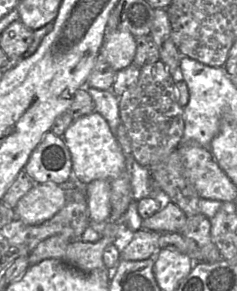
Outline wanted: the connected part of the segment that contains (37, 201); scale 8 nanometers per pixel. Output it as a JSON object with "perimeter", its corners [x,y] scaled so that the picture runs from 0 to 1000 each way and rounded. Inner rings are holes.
{"perimeter":[[[232,629],[148,632],[72,698],[68,746],[118,773],[215,753],[283,694],[283,656]]]}

